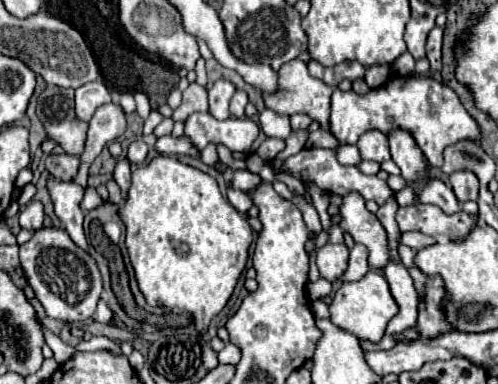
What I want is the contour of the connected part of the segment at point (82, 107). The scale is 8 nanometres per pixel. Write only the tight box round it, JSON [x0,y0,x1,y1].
[75,80,111,122]

